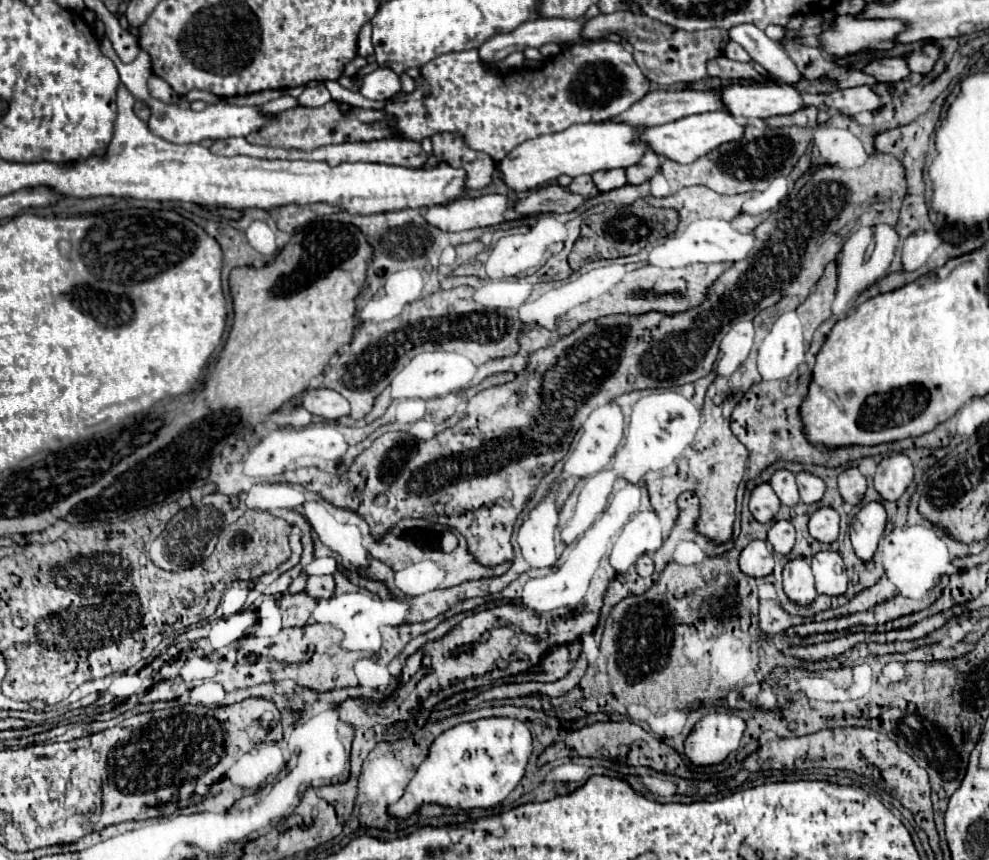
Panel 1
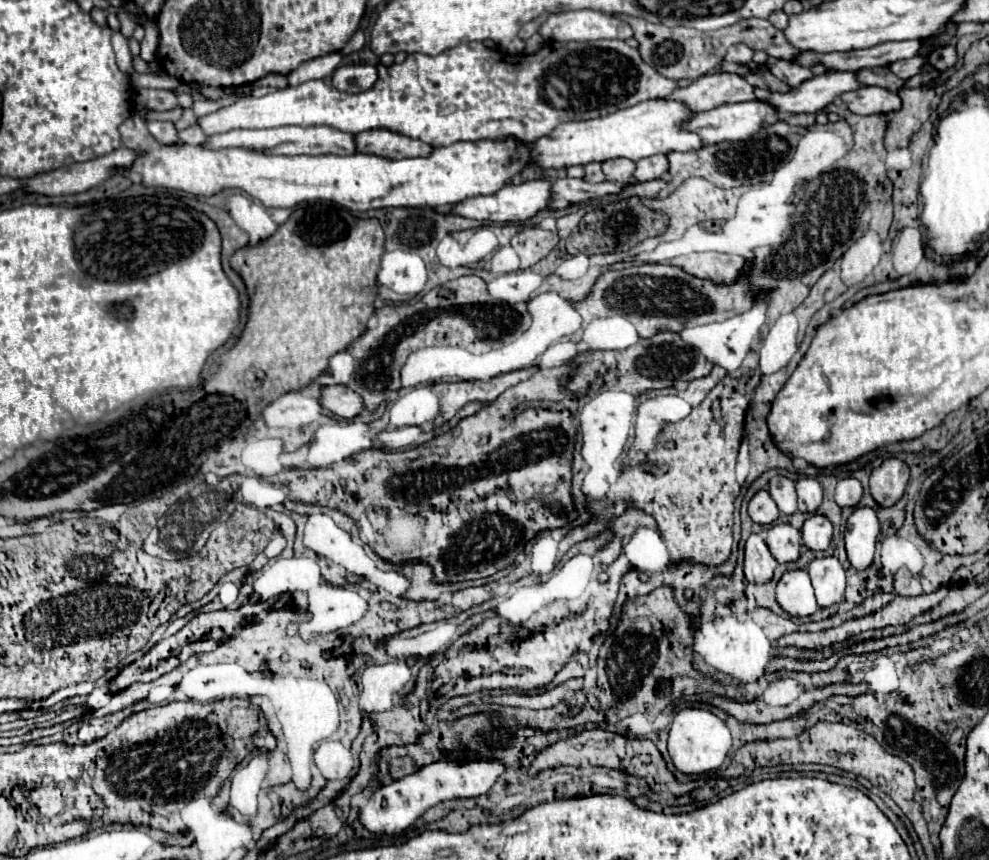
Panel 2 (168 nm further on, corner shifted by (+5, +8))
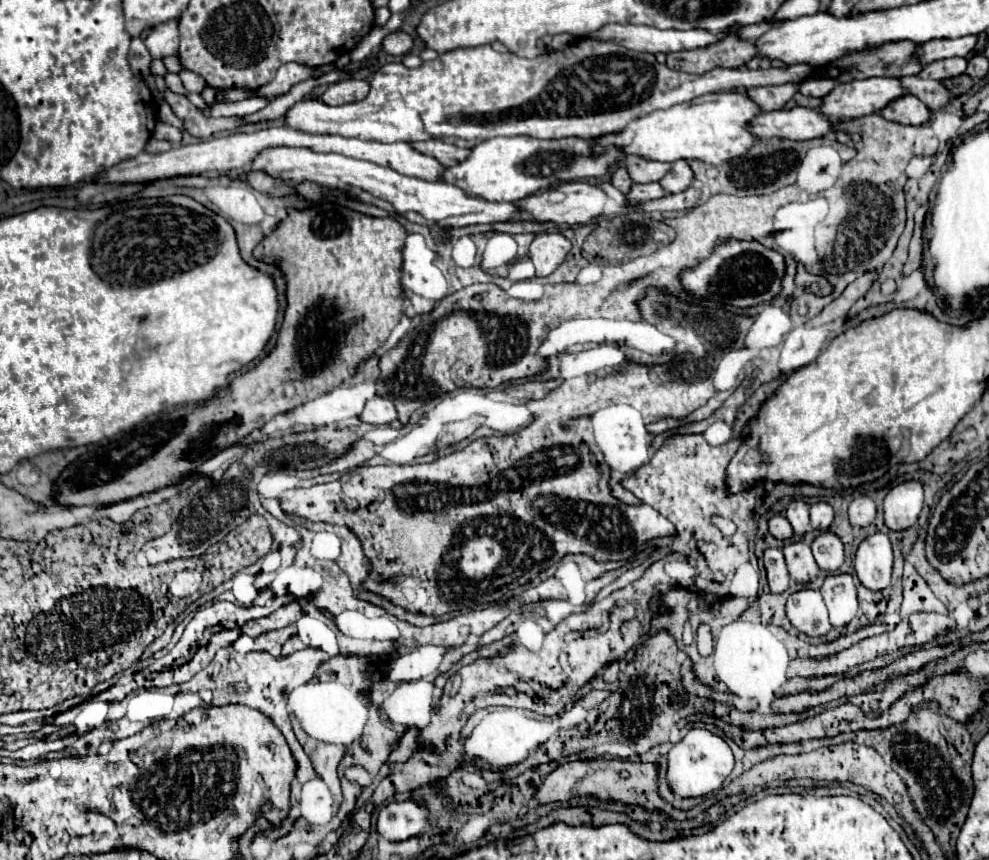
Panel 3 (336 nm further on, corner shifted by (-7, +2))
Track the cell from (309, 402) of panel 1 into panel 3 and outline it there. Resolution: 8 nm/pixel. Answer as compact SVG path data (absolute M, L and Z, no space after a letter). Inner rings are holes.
M374 397L366 403L360 419L364 419L366 423L376 423L376 425L388 425L398 421L398 411L394 407L394 403L386 397Z

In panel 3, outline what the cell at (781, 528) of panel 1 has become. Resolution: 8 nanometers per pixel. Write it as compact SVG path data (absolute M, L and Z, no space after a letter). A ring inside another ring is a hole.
M806 541L788 543L784 547L784 557L786 557L788 573L796 583L804 585L804 583L814 581L818 577L820 569L816 567L816 561L812 559L812 551Z

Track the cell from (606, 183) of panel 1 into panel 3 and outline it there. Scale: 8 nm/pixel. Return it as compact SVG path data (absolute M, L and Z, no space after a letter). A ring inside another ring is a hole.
M628 155L626 167L634 183L652 183L652 181L660 181L672 169L672 163L660 163L638 155Z

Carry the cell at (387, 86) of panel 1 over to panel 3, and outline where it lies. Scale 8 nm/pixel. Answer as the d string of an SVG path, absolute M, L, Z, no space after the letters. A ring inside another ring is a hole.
M344 79L334 85L330 85L322 95L320 101L328 105L344 105L344 103L354 103L360 101L368 95L368 81L358 81L358 79Z

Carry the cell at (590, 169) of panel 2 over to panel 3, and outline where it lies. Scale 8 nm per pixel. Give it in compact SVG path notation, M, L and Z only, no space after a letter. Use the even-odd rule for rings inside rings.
M618 167L618 169L614 171L614 175L612 175L612 185L614 185L616 189L620 189L622 193L628 193L630 187L634 185L634 181L630 179L630 175L628 175L628 171L626 171L624 167Z

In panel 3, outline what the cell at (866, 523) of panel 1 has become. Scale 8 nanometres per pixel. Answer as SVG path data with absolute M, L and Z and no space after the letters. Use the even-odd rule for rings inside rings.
M884 533L866 537L854 557L854 567L860 583L870 591L882 591L890 585L894 554L890 539Z

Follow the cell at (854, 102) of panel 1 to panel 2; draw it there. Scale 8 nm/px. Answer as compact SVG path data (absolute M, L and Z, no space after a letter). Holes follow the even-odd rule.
M860 87L856 91L848 91L840 95L840 101L858 115L872 113L890 113L900 109L900 97L882 87Z

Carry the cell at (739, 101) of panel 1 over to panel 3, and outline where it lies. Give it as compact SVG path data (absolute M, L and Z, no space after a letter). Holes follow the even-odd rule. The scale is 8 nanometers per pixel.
M868 77L852 83L838 83L832 93L824 97L824 115L830 119L854 119L870 113L880 113L888 103L908 95L900 79Z

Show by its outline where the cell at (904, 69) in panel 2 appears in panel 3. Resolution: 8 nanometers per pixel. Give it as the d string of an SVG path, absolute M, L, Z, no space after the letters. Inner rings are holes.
M952 57L952 59L940 59L930 63L918 77L922 79L950 79L950 77L958 77L966 71L968 59L966 57Z

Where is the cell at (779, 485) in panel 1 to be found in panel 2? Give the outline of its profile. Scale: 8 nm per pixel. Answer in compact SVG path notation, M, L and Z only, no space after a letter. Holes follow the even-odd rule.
M776 475L770 479L770 487L768 487L772 499L776 501L778 509L786 515L792 515L798 507L796 507L796 491L794 491L794 481L790 481L784 475Z

